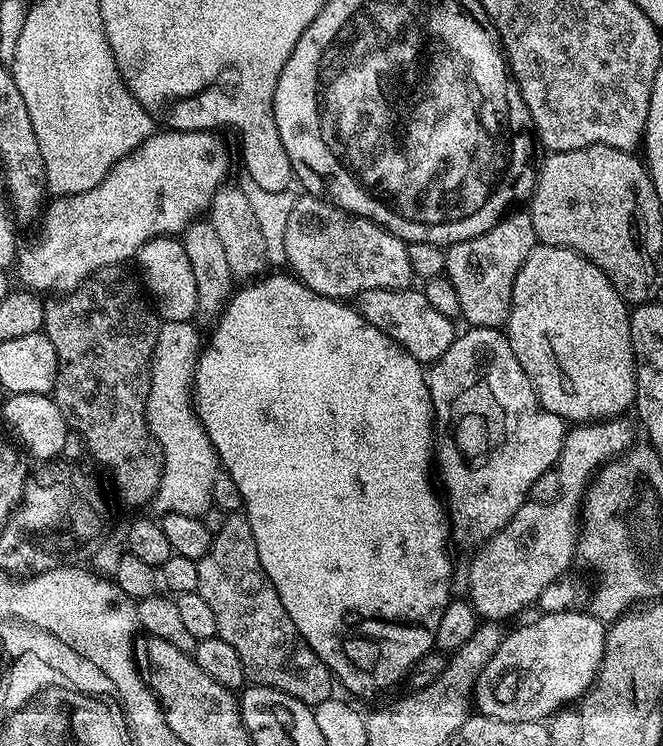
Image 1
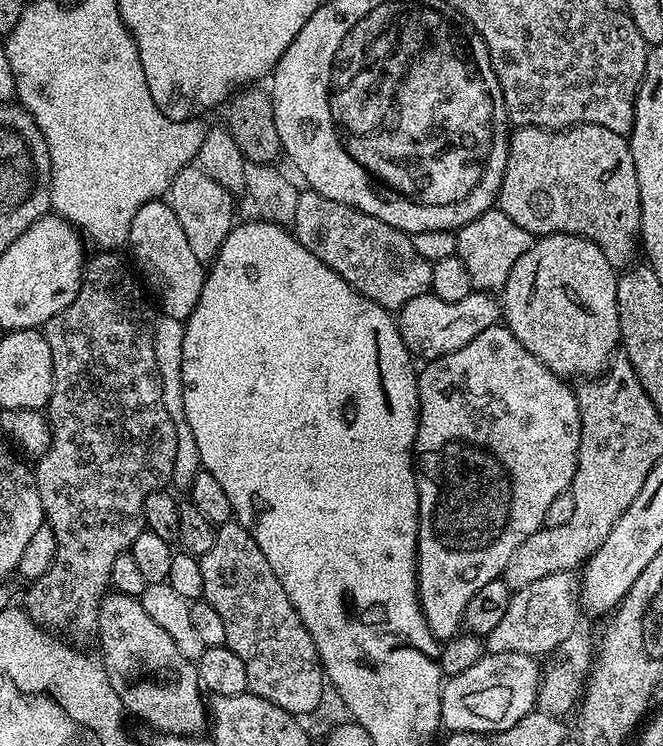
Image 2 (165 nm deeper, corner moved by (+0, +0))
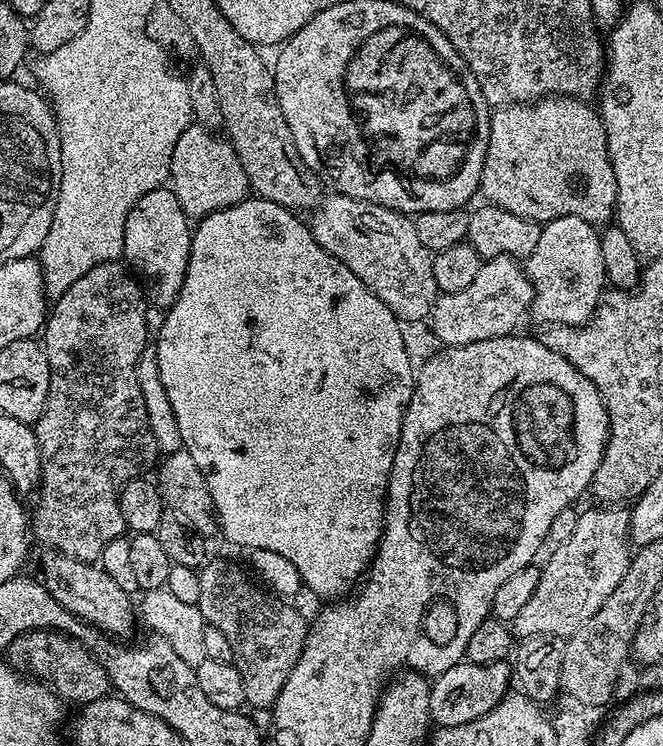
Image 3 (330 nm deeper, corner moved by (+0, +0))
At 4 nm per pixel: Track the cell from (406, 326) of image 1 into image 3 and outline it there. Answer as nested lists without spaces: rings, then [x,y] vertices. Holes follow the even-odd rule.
[[[514,256],[490,258],[481,263],[478,278],[474,278],[466,290],[458,290],[458,294],[445,292],[437,295],[436,305],[430,313],[432,332],[441,340],[441,345],[449,348],[506,336],[524,315],[529,315],[531,306],[532,283],[528,281],[528,273],[521,261]]]

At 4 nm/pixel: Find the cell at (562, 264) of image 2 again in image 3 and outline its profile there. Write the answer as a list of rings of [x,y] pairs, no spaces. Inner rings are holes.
[[[567,216],[554,218],[540,229],[538,246],[534,246],[534,254],[526,258],[528,281],[532,283],[531,315],[537,316],[541,325],[575,324],[577,326],[587,322],[596,313],[600,305],[602,293],[606,288],[604,267],[602,266],[602,246],[600,232],[590,223],[582,222],[582,218]]]

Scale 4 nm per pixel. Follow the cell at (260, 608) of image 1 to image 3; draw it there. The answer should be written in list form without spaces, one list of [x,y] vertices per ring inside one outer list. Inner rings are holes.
[[[209,559],[208,563],[199,569],[199,573],[202,582],[202,591],[198,593],[200,613],[204,616],[205,625],[211,626],[222,638],[226,638],[231,663],[236,665],[238,674],[242,674],[245,701],[256,708],[271,709],[282,686],[286,686],[286,678],[290,678],[290,670],[294,670],[302,654],[308,637],[309,621],[304,621],[303,614],[292,605],[295,603],[273,594],[267,587],[257,583],[251,575],[248,577],[238,565],[231,564],[228,560]]]

